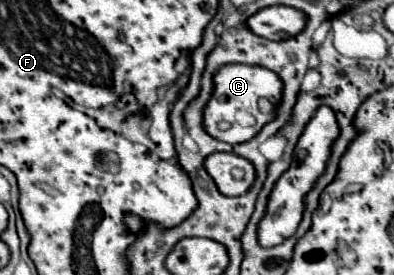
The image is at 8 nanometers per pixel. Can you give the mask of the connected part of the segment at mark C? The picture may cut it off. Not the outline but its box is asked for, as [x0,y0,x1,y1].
[205,65,283,143]

